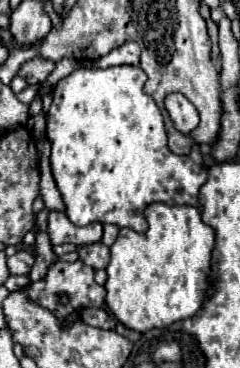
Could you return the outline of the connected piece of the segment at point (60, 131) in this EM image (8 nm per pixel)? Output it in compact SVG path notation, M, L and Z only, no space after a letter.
M118 65L118 67L108 67L108 69L86 69L80 67L74 73L70 73L66 79L62 79L56 87L54 87L54 99L52 99L52 107L48 113L48 131L46 137L52 145L52 155L50 155L50 167L52 167L52 175L56 181L56 187L62 195L62 201L66 205L66 217L74 223L74 225L86 225L86 223L112 223L116 227L130 227L134 231L146 231L146 219L142 215L142 207L148 207L150 203L166 203L166 205L194 205L198 207L198 193L200 187L204 185L208 173L206 167L202 163L202 155L200 157L192 157L192 155L174 155L168 149L166 143L166 131L164 131L164 121L162 121L162 113L156 105L156 101L144 93L144 83L146 83L146 73L140 67L134 65Z

